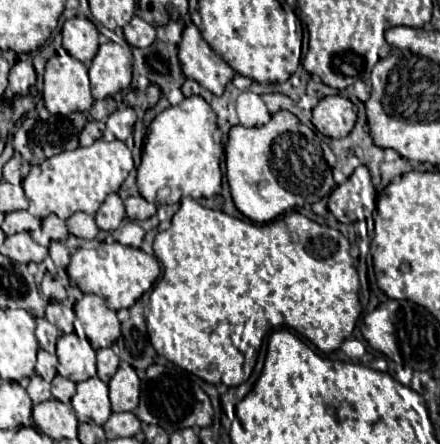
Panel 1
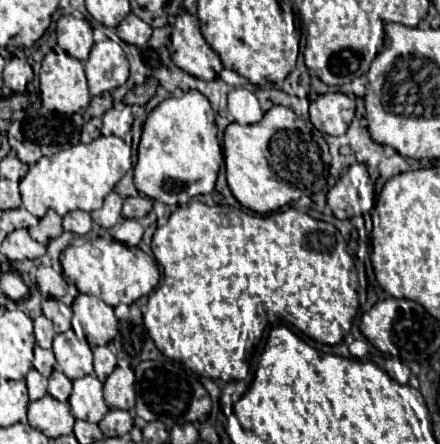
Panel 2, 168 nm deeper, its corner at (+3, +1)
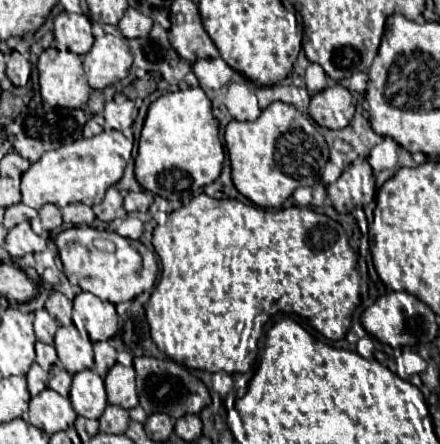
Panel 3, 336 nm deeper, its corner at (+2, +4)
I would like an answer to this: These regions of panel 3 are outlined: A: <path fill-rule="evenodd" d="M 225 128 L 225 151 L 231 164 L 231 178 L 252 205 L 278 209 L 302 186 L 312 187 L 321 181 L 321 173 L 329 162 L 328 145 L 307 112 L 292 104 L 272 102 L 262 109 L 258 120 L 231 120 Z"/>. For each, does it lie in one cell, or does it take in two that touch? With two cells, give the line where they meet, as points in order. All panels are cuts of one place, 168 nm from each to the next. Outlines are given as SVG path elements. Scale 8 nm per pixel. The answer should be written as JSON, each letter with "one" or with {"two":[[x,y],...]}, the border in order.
{"A":"one"}

